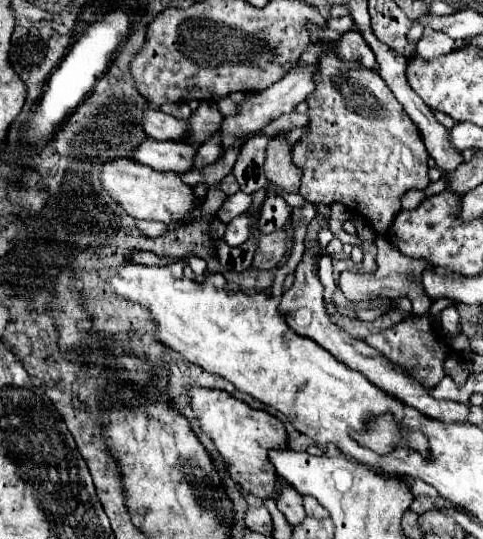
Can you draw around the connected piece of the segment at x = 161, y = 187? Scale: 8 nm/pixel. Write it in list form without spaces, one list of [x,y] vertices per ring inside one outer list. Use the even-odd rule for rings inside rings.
[[[110,159],[104,161],[100,167],[100,183],[102,189],[122,205],[122,209],[134,217],[134,219],[146,219],[146,221],[178,221],[188,219],[190,211],[198,205],[192,187],[184,185],[176,173],[162,173],[154,171],[152,167],[134,163],[132,159]]]

